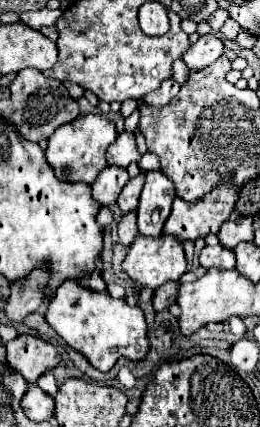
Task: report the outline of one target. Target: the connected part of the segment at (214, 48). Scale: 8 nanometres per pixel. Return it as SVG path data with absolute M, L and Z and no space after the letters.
M205 34L195 44L191 44L191 48L183 54L183 62L187 64L189 70L199 72L209 64L213 64L221 54L223 54L223 42L215 34Z

